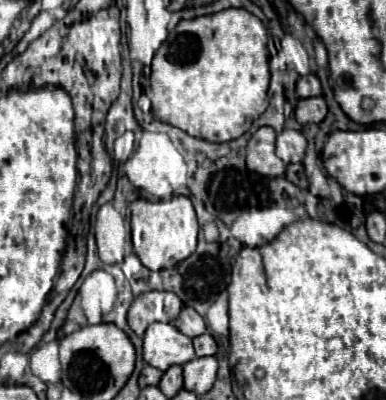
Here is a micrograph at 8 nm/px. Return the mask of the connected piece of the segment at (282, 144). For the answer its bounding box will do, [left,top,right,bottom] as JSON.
[276,128,306,164]

